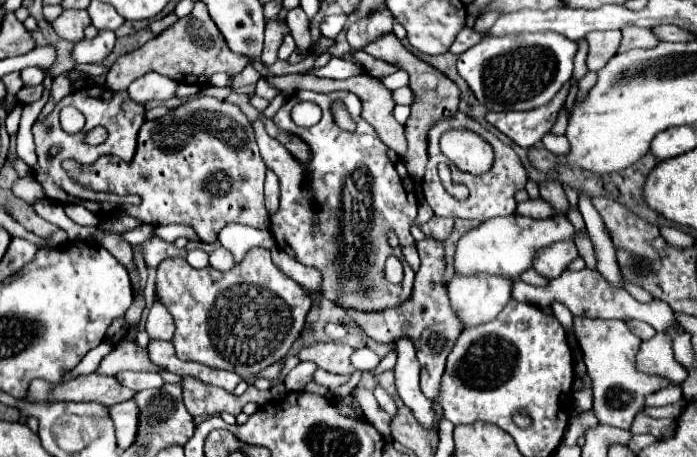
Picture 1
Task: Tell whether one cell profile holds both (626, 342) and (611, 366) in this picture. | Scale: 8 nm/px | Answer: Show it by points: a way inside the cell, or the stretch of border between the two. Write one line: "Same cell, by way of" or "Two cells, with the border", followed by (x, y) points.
Same cell, by way of (616, 353)

